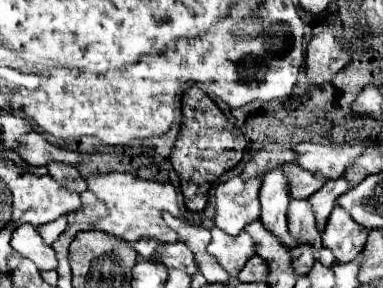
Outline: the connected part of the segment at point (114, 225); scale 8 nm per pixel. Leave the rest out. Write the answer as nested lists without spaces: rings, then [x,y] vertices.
[[[121,172],[89,176],[87,184],[89,184],[89,190],[95,192],[97,198],[101,198],[109,208],[109,216],[95,222],[95,230],[103,230],[103,232],[123,238],[127,242],[135,242],[143,236],[153,236],[153,238],[159,238],[161,242],[177,242],[179,240],[177,232],[173,232],[163,220],[163,212],[187,218],[187,210],[181,212],[181,208],[179,208],[179,200],[177,200],[177,192],[175,192],[173,184],[145,180],[145,178],[137,178],[133,174],[121,174]]]

